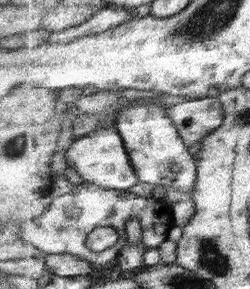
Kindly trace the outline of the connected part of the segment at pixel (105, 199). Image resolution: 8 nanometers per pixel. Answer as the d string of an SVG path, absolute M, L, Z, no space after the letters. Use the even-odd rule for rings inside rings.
M84 181L72 188L60 188L47 204L47 211L37 215L33 220L25 218L19 220L18 236L25 246L37 247L37 249L53 254L72 254L83 260L93 263L96 267L105 266L118 258L121 248L127 244L127 222L129 218L137 218L142 224L141 240L147 248L158 248L167 240L167 233L173 226L173 212L171 205L153 197L137 197L137 194L129 191L115 192L95 183ZM110 226L117 231L117 242L100 252L93 252L87 248L87 236L99 228Z

